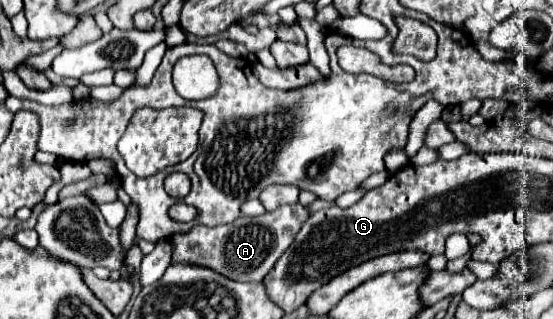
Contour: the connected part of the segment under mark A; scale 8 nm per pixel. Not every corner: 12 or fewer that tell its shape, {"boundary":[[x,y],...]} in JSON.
{"boundary":[[282,205],[174,233],[172,265],[262,281],[306,221]]}

